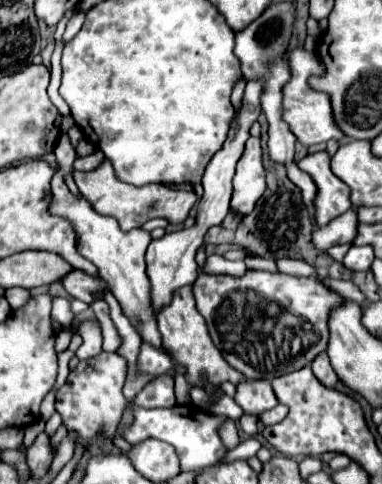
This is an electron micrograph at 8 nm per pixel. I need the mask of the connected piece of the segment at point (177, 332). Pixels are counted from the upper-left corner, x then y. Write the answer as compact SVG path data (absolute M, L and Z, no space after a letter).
M182 287L174 293L172 303L160 311L158 315L158 331L162 335L162 347L166 349L166 353L184 367L184 377L192 387L204 387L204 385L214 385L218 387L224 381L230 381L234 385L238 385L244 377L242 373L238 373L224 357L222 353L214 347L208 329L206 329L206 321L204 317L198 313L196 303L194 303L194 295L190 287Z

